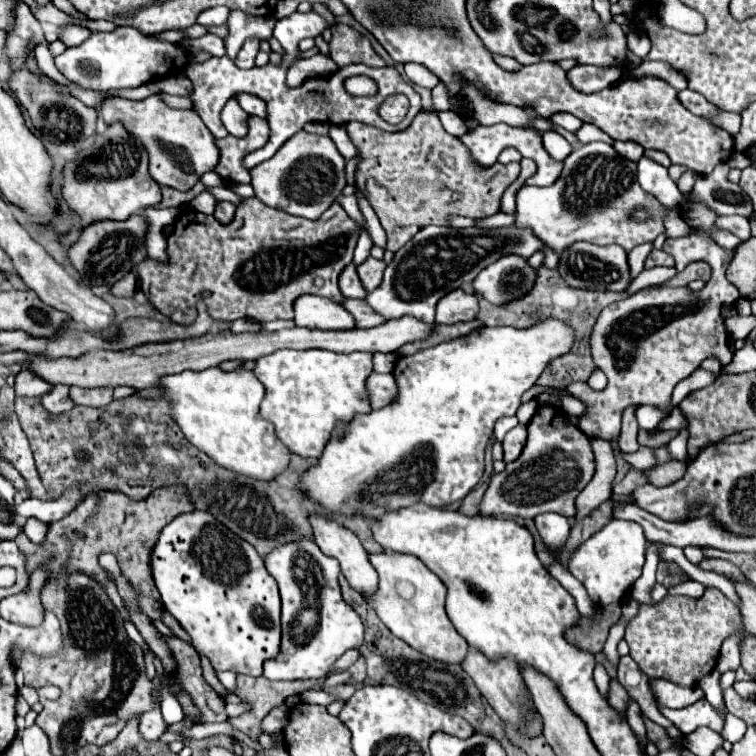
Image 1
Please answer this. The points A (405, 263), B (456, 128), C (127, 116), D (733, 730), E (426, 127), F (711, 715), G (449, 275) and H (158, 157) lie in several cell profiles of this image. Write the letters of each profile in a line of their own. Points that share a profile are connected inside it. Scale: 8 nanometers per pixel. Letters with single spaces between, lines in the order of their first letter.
A G
B
C H
D
E
F

